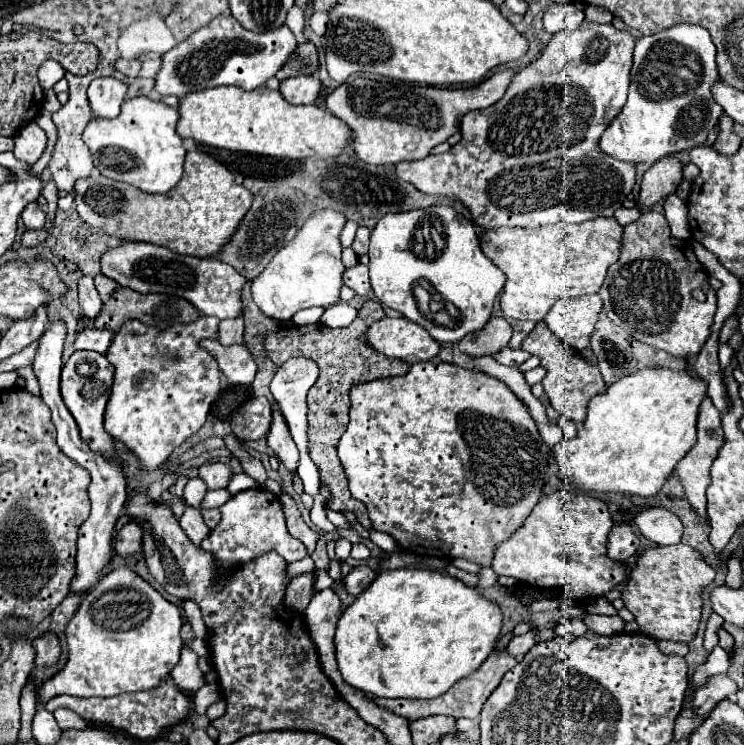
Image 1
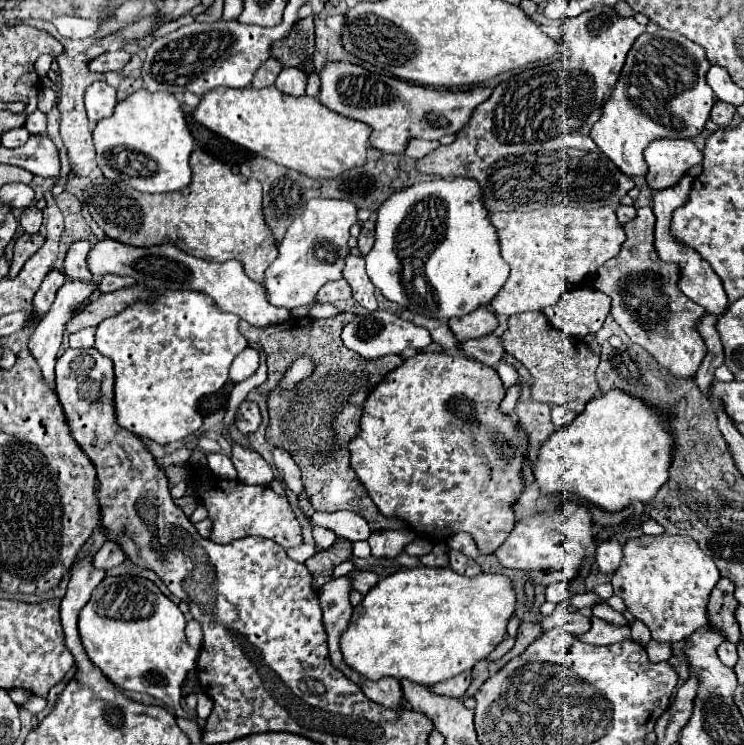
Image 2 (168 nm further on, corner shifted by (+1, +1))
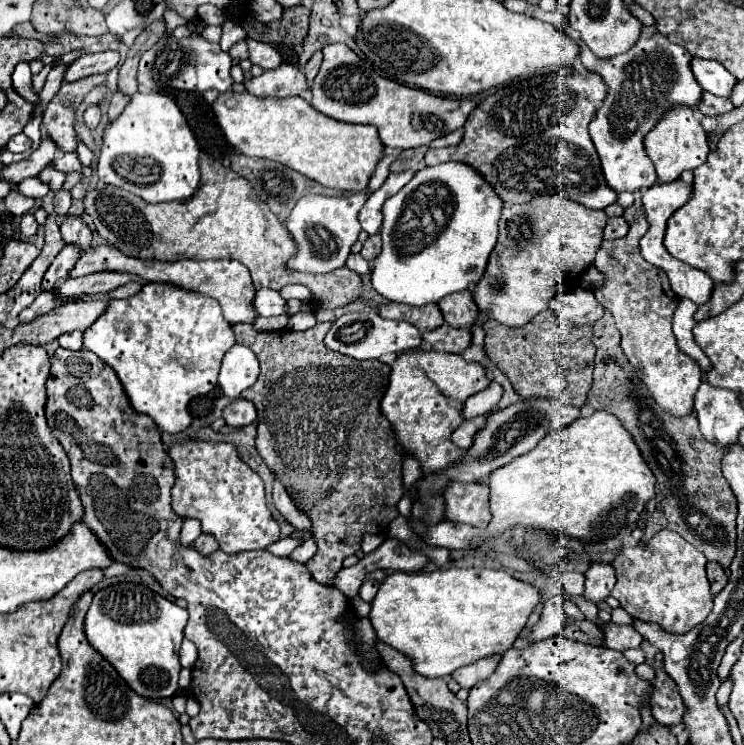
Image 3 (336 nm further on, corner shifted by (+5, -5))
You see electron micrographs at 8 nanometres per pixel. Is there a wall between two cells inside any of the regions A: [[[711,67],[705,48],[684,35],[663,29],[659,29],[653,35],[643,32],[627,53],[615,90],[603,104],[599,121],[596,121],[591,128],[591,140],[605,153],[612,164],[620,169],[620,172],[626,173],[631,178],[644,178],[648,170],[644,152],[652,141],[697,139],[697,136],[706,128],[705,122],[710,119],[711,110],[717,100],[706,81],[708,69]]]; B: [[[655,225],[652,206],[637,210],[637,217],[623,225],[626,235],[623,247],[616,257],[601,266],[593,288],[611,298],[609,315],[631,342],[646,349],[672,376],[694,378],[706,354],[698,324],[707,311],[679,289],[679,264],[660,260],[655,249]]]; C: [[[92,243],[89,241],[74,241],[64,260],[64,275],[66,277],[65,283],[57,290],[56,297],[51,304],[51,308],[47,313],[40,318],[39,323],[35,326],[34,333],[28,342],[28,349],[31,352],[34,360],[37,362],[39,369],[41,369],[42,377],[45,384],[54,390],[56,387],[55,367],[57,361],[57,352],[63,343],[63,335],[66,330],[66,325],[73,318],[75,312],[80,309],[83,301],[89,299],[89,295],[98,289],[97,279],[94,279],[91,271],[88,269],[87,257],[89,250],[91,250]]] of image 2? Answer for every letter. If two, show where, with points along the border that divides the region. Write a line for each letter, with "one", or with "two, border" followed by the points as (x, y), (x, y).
A: one
B: one
C: two, border (66, 279), (71, 278), (81, 281), (94, 279)

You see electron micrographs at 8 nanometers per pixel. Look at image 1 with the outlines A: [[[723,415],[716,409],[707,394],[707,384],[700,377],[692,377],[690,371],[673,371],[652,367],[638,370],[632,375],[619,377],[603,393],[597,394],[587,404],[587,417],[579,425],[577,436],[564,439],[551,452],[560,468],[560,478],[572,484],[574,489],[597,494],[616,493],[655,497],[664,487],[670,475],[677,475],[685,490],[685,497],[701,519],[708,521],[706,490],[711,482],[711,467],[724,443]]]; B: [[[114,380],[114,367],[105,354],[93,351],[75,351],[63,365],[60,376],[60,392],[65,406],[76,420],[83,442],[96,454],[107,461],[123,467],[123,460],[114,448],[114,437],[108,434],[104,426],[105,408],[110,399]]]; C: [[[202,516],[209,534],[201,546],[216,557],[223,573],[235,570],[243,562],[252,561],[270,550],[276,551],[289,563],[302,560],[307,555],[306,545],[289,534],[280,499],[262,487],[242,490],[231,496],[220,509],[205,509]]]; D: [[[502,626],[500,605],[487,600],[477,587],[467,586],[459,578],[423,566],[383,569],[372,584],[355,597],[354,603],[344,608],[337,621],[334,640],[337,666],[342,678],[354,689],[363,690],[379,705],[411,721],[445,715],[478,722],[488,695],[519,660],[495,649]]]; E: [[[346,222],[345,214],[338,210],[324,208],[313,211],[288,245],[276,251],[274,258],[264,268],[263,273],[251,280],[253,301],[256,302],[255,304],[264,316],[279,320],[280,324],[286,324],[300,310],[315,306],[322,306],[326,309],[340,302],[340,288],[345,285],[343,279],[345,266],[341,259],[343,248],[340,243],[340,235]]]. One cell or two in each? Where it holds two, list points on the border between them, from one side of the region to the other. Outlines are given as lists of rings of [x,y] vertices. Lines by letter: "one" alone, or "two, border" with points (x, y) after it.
A: two, border (706, 392), (696, 410), (696, 441), (675, 465), (674, 473)
B: one
C: two, border (219, 509), (219, 521), (215, 528), (209, 531)
D: two, border (494, 648), (477, 669), (435, 697), (374, 698)
E: one

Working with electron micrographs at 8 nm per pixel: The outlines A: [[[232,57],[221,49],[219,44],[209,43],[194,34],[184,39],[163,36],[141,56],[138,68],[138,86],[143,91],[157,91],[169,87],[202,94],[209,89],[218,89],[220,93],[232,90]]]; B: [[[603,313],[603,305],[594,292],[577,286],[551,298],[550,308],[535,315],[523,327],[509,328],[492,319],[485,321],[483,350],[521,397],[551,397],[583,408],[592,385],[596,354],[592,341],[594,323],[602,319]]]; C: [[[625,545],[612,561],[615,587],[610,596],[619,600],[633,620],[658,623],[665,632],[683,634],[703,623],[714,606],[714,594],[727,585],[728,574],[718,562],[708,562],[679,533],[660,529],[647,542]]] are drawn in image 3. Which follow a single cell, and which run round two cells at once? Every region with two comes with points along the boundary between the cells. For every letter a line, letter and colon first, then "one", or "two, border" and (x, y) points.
A: one
B: two, border (549, 308), (558, 317), (566, 318), (577, 325), (593, 324)
C: two, border (707, 561), (705, 563), (705, 574), (710, 591), (713, 594)

